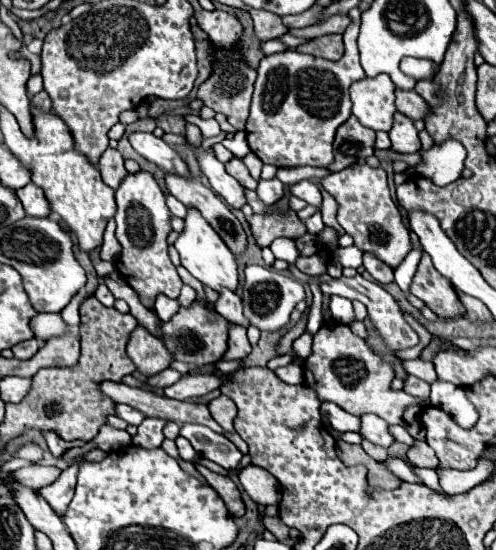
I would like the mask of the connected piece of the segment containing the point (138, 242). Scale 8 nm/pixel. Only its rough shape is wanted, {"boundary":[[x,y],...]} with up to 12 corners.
{"boundary":[[148,172],[116,190],[116,270],[152,310],[182,282],[172,212]]}

